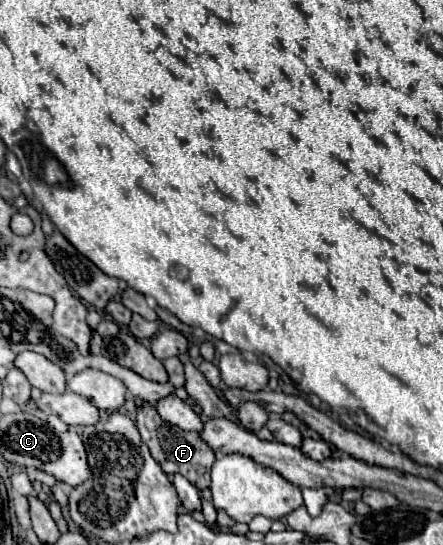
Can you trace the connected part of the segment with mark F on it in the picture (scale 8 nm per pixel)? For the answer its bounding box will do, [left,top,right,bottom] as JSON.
[135,402,215,490]

